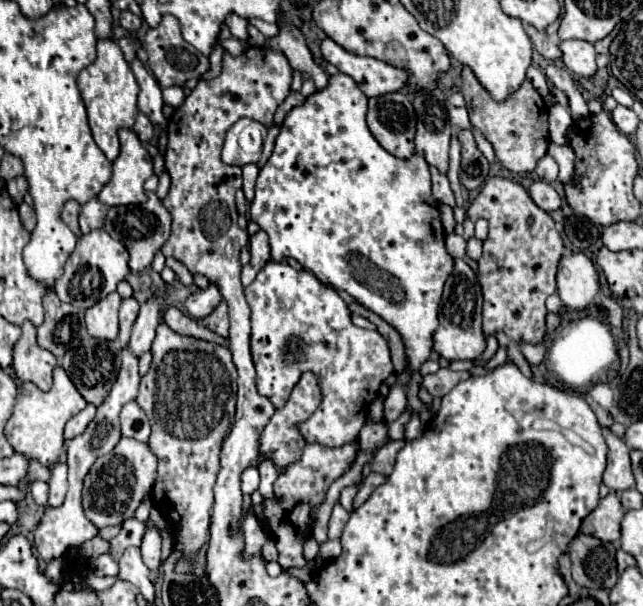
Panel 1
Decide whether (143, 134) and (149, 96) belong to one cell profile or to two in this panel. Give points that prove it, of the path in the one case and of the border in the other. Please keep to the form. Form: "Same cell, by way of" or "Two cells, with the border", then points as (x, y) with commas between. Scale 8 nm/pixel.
Two cells, with the border (139, 113), (145, 114), (145, 116), (147, 116), (154, 125)

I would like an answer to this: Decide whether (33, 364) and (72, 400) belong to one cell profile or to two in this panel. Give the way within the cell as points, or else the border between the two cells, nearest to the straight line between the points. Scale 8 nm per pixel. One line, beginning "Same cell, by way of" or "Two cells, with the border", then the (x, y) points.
Two cells, with the border (20, 384), (31, 382), (35, 387), (47, 392), (53, 384), (53, 369), (59, 363)

